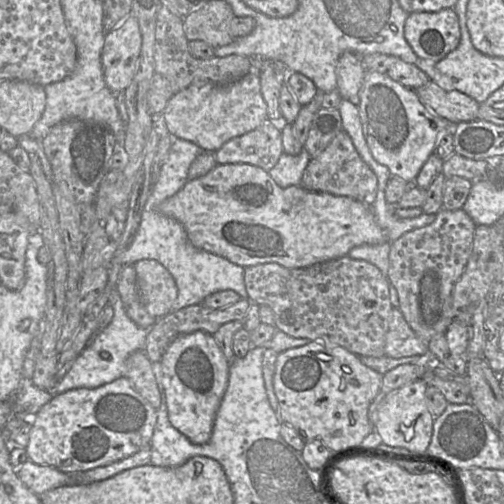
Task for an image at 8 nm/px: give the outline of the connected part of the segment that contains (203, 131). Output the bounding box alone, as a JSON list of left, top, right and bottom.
[162,68,267,152]

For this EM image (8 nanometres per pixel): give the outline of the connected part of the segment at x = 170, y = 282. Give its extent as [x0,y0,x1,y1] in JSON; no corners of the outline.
[133,259,178,318]

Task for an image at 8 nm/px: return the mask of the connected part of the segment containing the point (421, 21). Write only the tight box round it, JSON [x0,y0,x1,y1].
[404,8,460,61]

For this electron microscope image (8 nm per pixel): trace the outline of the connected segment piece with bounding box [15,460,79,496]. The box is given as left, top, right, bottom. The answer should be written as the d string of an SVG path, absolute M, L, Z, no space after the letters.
M29 460L15 470L21 482L37 496L54 488L79 483L77 474L63 473L53 467L38 465Z

